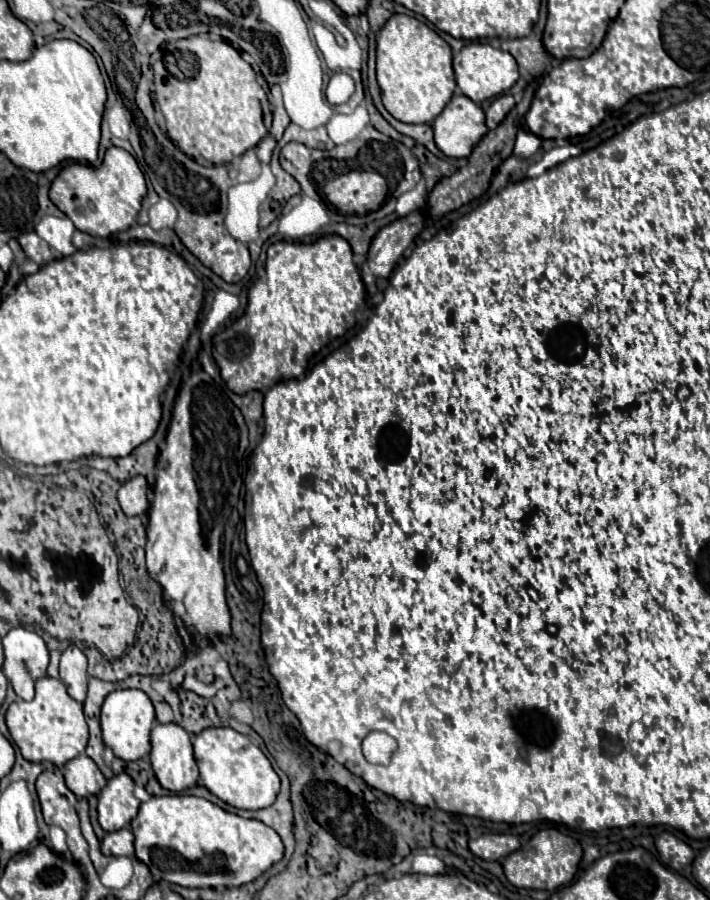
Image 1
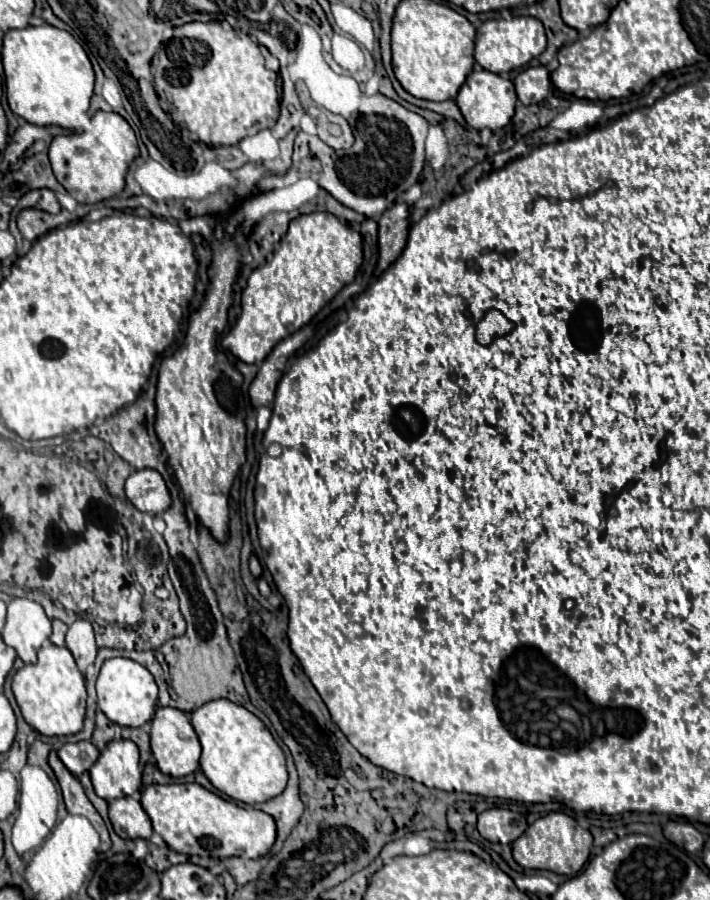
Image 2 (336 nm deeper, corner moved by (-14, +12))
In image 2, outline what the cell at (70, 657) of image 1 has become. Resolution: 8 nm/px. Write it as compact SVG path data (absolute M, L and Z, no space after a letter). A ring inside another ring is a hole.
M84 619L72 623L66 633L66 647L74 655L78 669L84 673L88 665L92 665L96 659L96 641L94 641L92 625Z

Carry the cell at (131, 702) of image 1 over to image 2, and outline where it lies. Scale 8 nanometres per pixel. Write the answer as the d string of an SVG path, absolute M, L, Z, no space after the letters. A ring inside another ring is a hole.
M108 659L104 661L98 681L98 709L116 725L122 727L142 727L152 721L158 701L158 687L152 673L132 659Z

